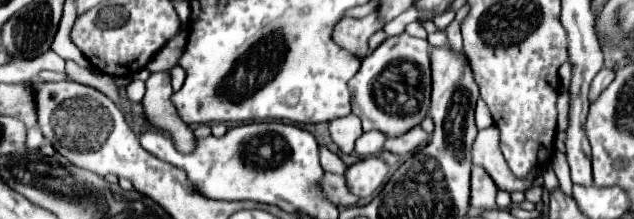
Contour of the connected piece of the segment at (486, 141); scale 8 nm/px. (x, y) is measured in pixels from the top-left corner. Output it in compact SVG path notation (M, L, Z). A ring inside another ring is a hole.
M495 125L481 129L477 133L477 139L471 147L471 157L473 157L473 165L483 167L489 173L489 177L495 181L495 185L503 191L525 191L527 187L543 185L543 177L539 171L535 173L535 177L529 177L527 181L519 181L511 175L499 151L499 131L495 129Z

